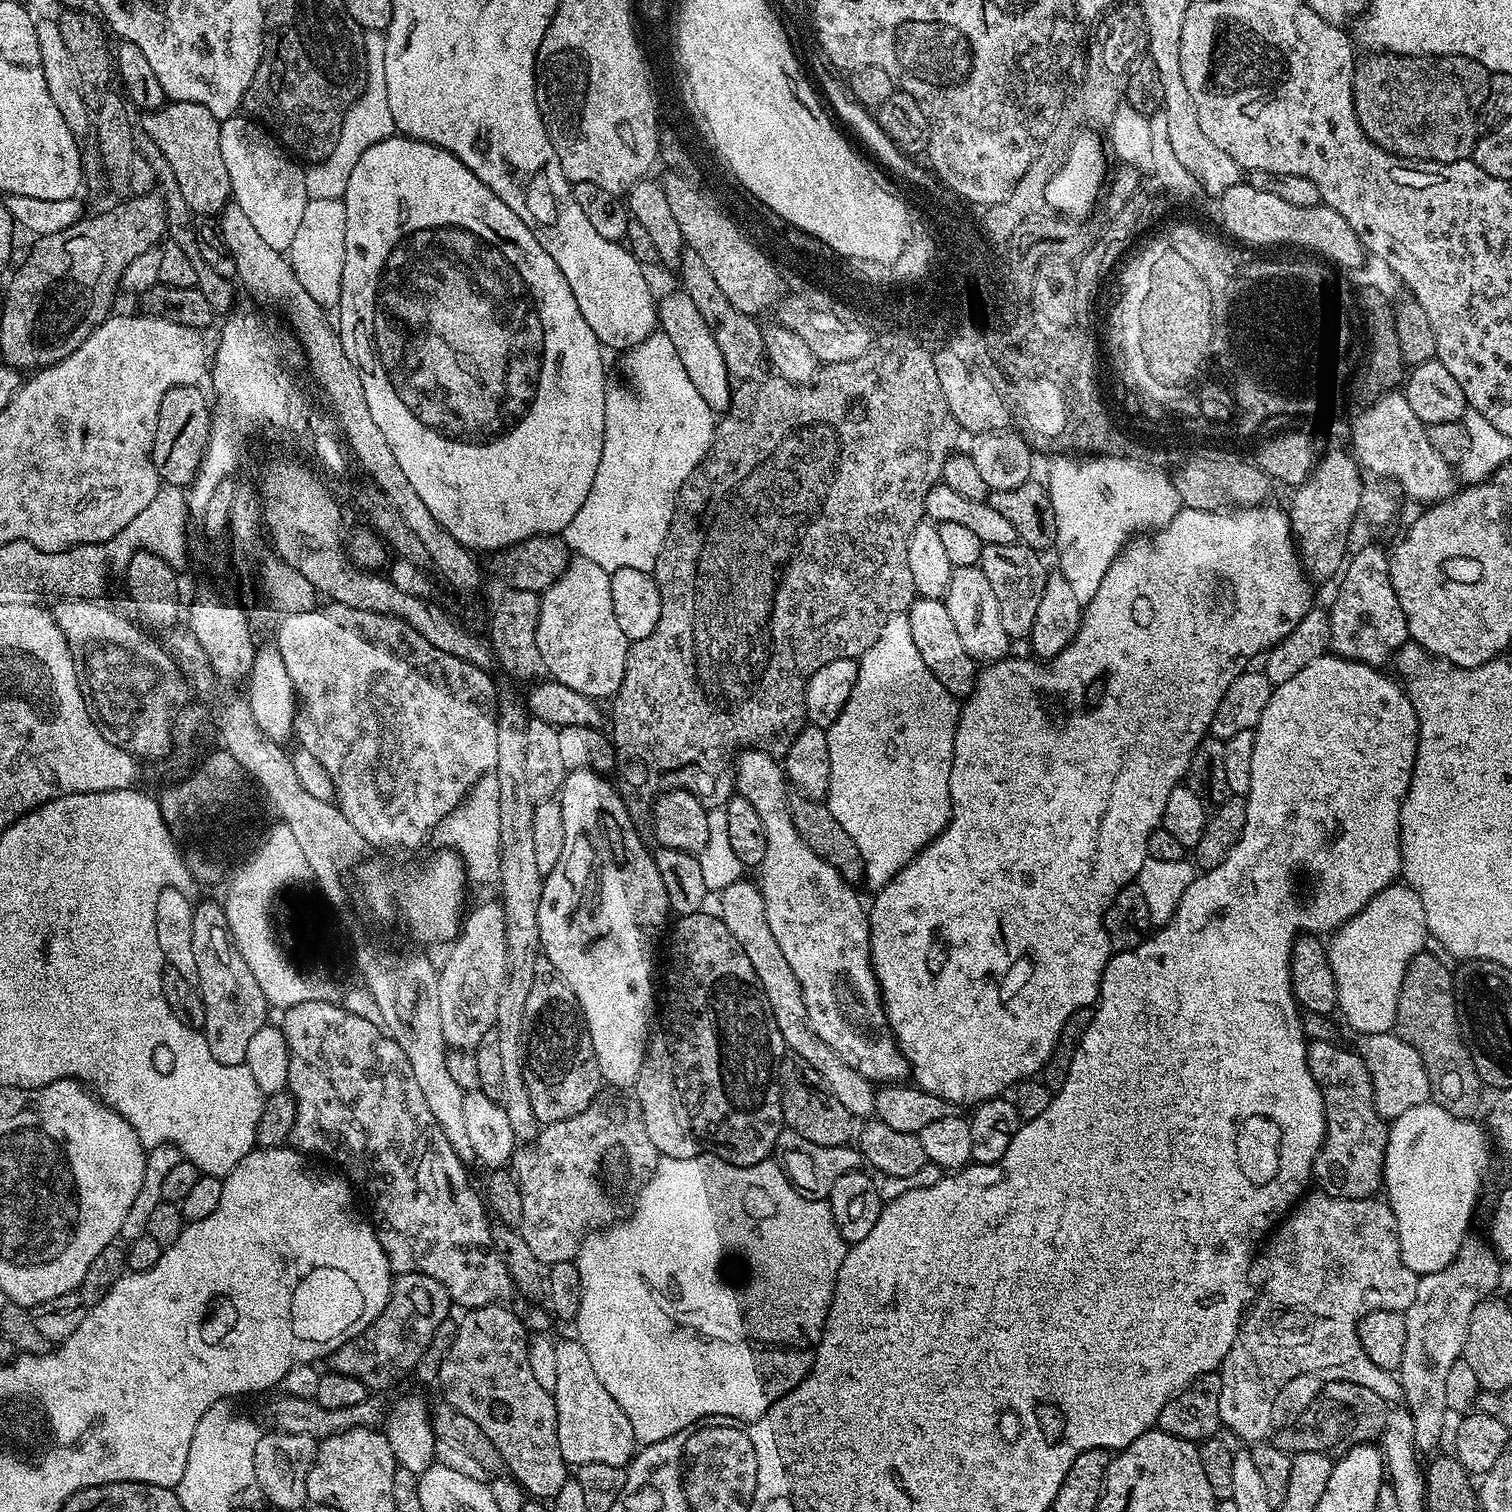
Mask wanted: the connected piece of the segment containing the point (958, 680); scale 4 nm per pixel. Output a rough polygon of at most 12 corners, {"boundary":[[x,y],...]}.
{"boundary":[[916,598],[906,627],[922,662],[966,698],[978,664],[943,600]]}

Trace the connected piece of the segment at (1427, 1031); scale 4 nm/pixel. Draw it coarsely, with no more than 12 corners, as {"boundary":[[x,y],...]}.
{"boundary":[[1419,952],[1394,1031],[1431,1103],[1475,1117],[1482,1081],[1460,1032],[1454,972]]}

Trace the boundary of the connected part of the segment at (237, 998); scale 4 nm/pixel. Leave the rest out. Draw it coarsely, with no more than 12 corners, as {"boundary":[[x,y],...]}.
{"boundary":[[225,905],[192,917],[202,1031],[239,1068],[270,1007]]}

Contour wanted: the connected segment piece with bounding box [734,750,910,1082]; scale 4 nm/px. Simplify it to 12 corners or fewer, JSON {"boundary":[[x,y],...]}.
{"boundary":[[777,757],[734,760],[766,826],[758,887],[810,1026],[868,1080],[910,1065],[865,901],[790,818]]}

